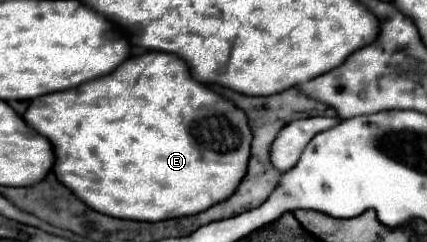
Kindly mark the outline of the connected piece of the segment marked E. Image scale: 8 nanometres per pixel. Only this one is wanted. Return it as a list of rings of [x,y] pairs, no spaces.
[[[154,51],[142,53],[142,55],[126,59],[122,65],[118,65],[118,69],[114,69],[114,73],[108,73],[106,77],[98,77],[96,81],[82,83],[76,89],[66,89],[66,91],[36,97],[36,99],[30,101],[30,105],[28,105],[28,109],[22,117],[24,117],[26,123],[32,125],[32,129],[38,129],[38,133],[42,133],[46,139],[50,139],[50,143],[54,147],[54,155],[56,155],[52,171],[56,173],[58,181],[62,185],[66,185],[70,191],[74,191],[74,195],[80,201],[84,201],[90,209],[100,211],[100,213],[110,215],[110,217],[118,217],[118,219],[164,221],[164,219],[188,217],[188,215],[200,213],[200,211],[228,199],[236,191],[238,183],[246,175],[246,163],[250,159],[252,133],[250,133],[244,111],[238,109],[232,101],[220,97],[218,93],[214,93],[206,85],[192,79],[186,63],[180,57],[172,55],[172,53],[154,53]]]

